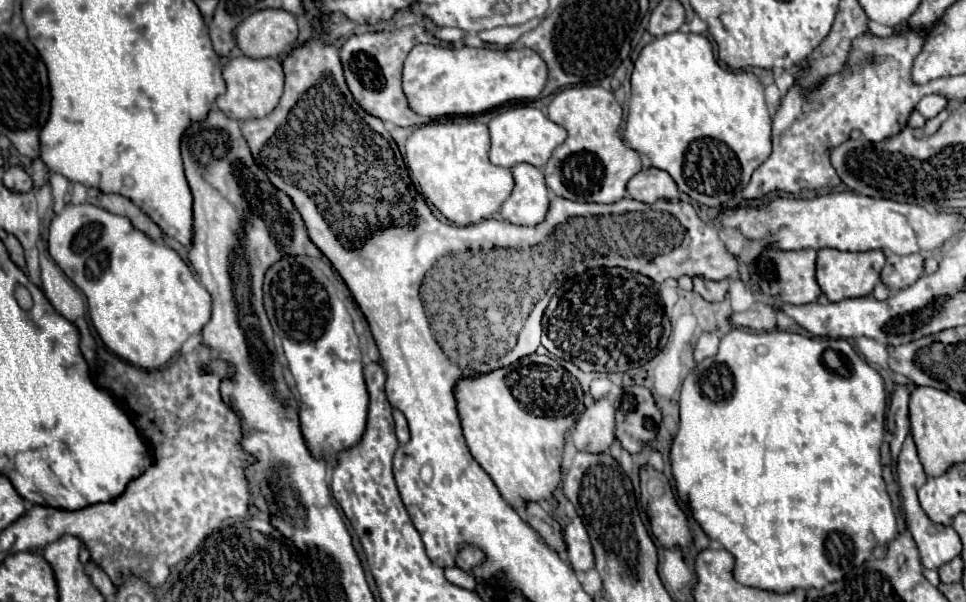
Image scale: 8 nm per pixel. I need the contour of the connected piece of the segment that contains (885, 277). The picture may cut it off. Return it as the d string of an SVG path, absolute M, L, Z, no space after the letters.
M888 254L886 266L882 268L882 282L890 290L900 290L914 284L922 276L922 256L920 254Z

